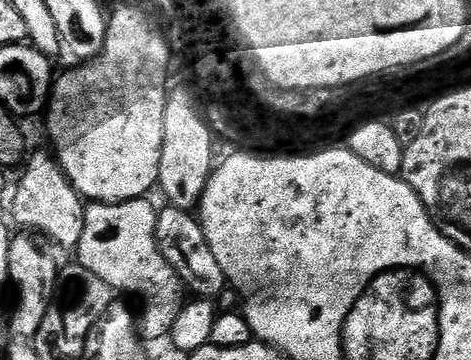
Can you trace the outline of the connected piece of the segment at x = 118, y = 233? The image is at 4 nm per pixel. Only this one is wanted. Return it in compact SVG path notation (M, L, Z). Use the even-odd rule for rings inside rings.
M146 197L134 198L128 202L91 202L84 212L85 226L81 234L81 240L77 247L78 265L89 268L96 276L101 276L105 284L109 284L112 290L127 294L140 294L143 297L143 314L141 310L141 334L144 339L163 338L170 335L177 316L185 305L185 287L177 272L165 260L161 248L155 239L156 207L147 203Z

